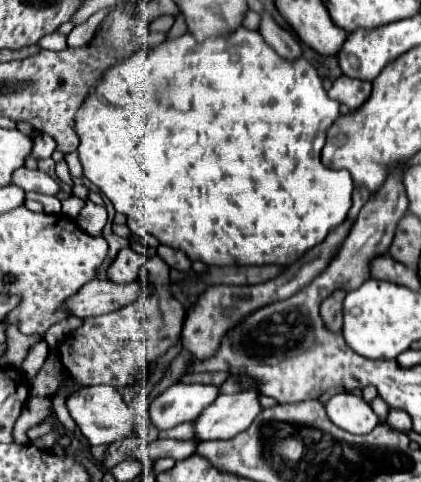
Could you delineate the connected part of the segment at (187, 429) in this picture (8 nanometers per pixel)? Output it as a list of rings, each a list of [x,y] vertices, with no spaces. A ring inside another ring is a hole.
[[[184,422],[178,428],[160,432],[160,438],[190,438],[190,434],[192,434],[192,422]]]

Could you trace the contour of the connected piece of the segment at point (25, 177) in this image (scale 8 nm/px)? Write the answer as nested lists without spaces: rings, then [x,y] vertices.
[[[20,168],[14,172],[14,184],[18,184],[20,188],[24,188],[26,192],[38,192],[38,194],[48,194],[48,196],[56,196],[60,192],[60,184],[40,172],[40,170],[28,170],[28,168]]]

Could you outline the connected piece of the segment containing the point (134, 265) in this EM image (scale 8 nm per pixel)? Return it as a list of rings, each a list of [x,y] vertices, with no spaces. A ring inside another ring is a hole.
[[[122,248],[106,270],[106,278],[116,284],[128,284],[138,278],[138,270],[146,260],[144,255],[136,254],[132,248]]]

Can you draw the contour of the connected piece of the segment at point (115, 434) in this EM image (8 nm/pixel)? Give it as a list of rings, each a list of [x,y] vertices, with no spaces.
[[[84,386],[66,400],[66,406],[68,406],[72,418],[76,420],[76,424],[80,426],[82,434],[90,440],[92,446],[112,444],[112,442],[124,440],[124,438],[136,438],[134,416],[130,412],[130,408],[126,406],[126,402],[122,400],[120,392],[112,386]]]

